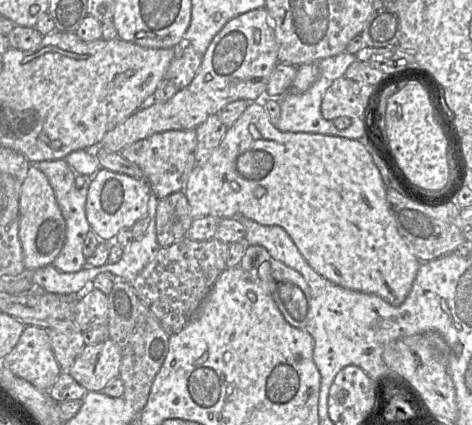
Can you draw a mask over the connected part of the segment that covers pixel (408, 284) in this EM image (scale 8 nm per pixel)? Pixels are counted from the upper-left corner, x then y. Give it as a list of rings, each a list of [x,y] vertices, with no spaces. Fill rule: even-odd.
[[[253,101],[227,129],[206,163],[194,167],[184,193],[192,219],[213,215],[219,218],[249,218],[261,225],[280,226],[321,276],[341,287],[374,294],[393,306],[400,306],[408,297],[422,262],[398,232],[386,189],[363,140],[282,132],[270,122],[263,101]]]

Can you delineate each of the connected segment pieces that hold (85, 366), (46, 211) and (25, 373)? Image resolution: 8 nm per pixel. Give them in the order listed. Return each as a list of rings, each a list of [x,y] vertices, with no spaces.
[[[110,338],[94,345],[86,345],[76,357],[69,374],[87,391],[102,390],[120,375],[121,354]]]
[[[31,164],[20,189],[19,198],[19,241],[26,272],[51,265],[61,252],[66,238],[66,222],[46,177],[36,165]]]
[[[25,326],[18,343],[2,359],[2,365],[41,391],[49,391],[61,374],[61,366],[52,351],[47,330],[36,326]]]

